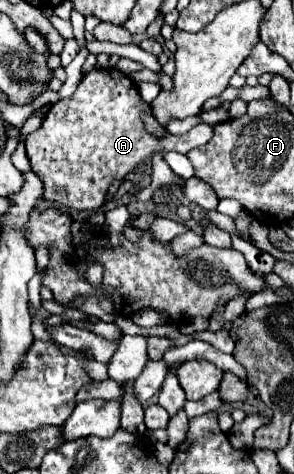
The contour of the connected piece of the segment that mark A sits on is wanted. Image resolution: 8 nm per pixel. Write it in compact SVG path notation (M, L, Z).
M101 68L101 70L91 70L83 76L79 82L75 94L71 98L59 100L53 104L41 124L41 128L33 134L27 136L25 146L27 146L27 156L33 166L33 172L43 180L45 184L45 194L43 198L57 202L59 206L65 206L69 210L99 210L105 204L105 192L115 180L123 180L137 164L141 164L145 158L149 158L155 152L161 150L175 150L181 154L187 154L189 150L203 146L211 140L213 128L209 124L197 124L183 136L169 134L165 130L163 138L157 138L145 130L143 124L143 114L153 116L153 108L139 96L139 90L135 82L125 76L123 72L115 72L115 68Z

